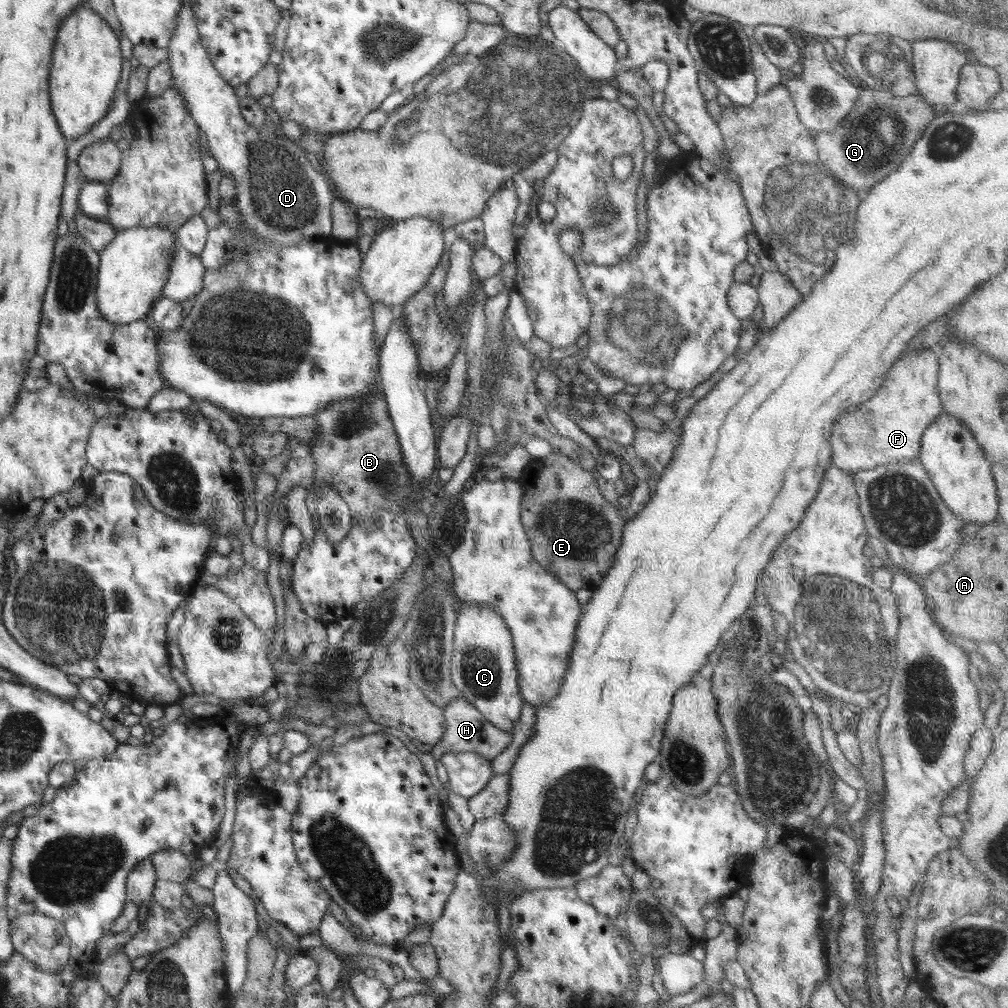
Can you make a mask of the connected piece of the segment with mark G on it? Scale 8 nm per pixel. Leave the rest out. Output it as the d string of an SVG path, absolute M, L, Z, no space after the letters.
M862 85L859 97L845 119L839 122L833 131L815 133L813 139L819 160L826 168L830 169L836 178L839 178L843 184L846 184L863 200L869 189L896 172L903 159L908 156L914 143L924 135L923 132L926 127L935 119L936 114L934 112L934 107L919 94L896 96L893 90L882 92Z

